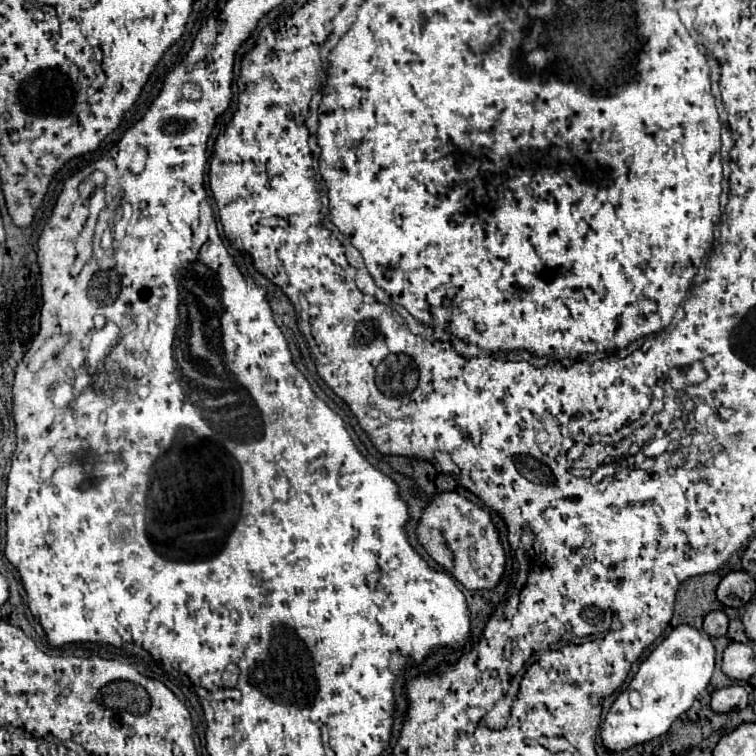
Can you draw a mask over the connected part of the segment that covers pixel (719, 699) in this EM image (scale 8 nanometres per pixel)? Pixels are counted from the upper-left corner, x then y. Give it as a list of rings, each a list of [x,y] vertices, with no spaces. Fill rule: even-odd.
[[[739,684],[721,688],[721,690],[713,692],[713,698],[711,698],[711,708],[713,708],[713,712],[741,710],[741,708],[747,708],[747,704],[749,704],[749,694],[747,694],[745,688],[739,686]]]

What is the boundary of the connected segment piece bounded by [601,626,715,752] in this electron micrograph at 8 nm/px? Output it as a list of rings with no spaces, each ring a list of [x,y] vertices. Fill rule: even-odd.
[[[677,626],[671,630],[671,634],[641,662],[639,666],[639,672],[635,674],[635,678],[631,680],[629,688],[625,692],[621,692],[617,696],[617,700],[613,702],[613,706],[609,708],[607,712],[607,718],[601,726],[601,740],[605,744],[605,748],[609,750],[627,750],[631,746],[637,746],[637,744],[643,744],[643,742],[649,742],[661,734],[665,734],[671,724],[681,716],[685,714],[691,704],[697,700],[697,696],[707,688],[711,676],[713,676],[713,668],[715,668],[715,648],[713,648],[713,642],[711,638],[705,634],[705,632],[699,632],[691,626]],[[631,690],[637,690],[641,694],[641,708],[631,708],[629,704],[629,692]]]

